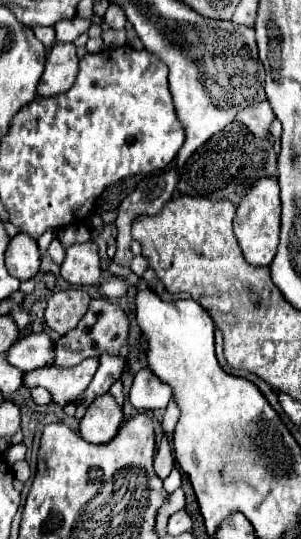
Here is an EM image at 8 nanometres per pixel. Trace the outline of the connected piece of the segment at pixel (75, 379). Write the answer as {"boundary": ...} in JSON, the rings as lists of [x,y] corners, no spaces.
{"boundary":[[[87,358],[75,368],[61,370],[49,366],[41,370],[33,370],[29,372],[29,382],[33,386],[47,388],[53,396],[53,402],[63,406],[75,402],[85,392],[85,386],[89,386],[95,372],[97,372],[97,358]]]}

